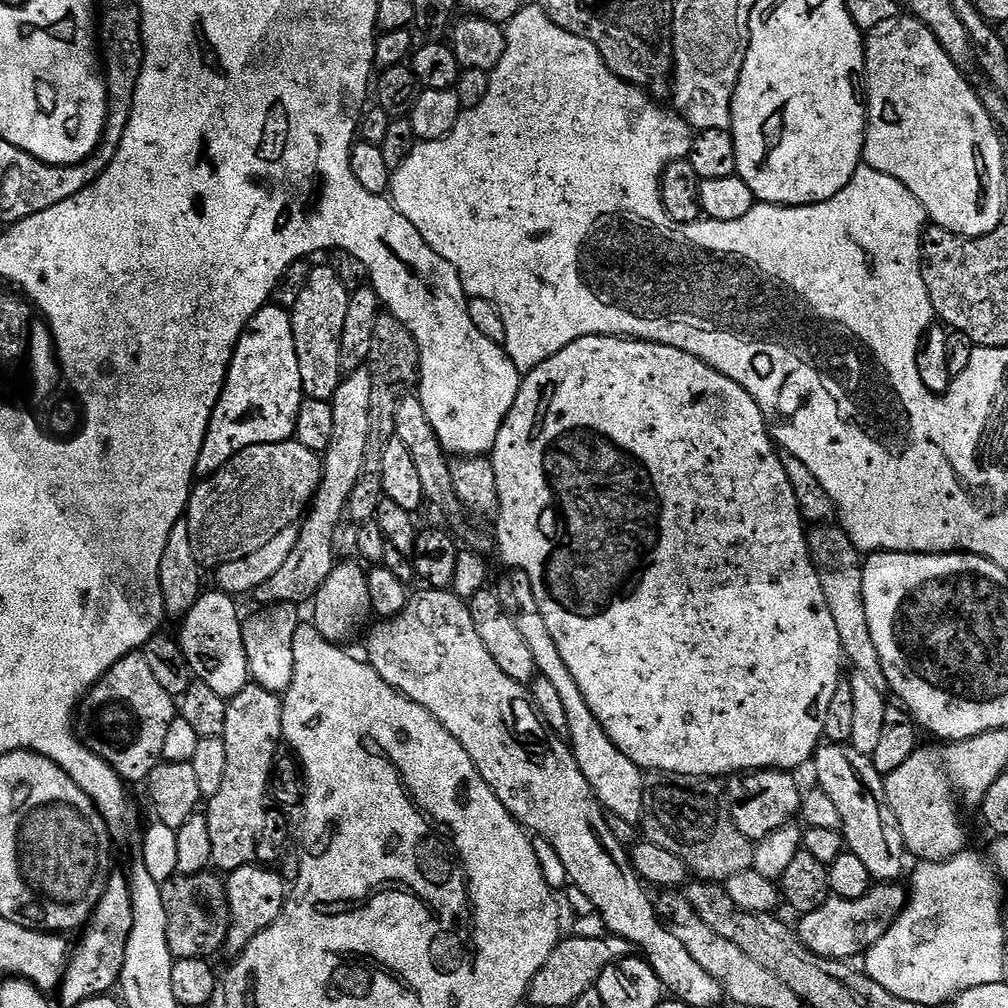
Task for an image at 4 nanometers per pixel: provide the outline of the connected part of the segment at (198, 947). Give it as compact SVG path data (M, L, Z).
M208 870L189 876L177 874L160 885L162 902L166 906L168 941L176 960L212 958L216 951L219 953L224 947L232 921L228 909L228 890L219 875L211 874L216 875Z

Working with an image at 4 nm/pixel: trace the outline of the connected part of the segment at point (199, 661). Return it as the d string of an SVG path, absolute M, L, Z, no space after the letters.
M219 590L213 592L212 600L203 601L204 612L193 610L183 617L184 629L178 632L178 639L192 667L193 677L206 682L206 686L219 696L231 698L250 683L247 654L243 648L242 615L233 597Z

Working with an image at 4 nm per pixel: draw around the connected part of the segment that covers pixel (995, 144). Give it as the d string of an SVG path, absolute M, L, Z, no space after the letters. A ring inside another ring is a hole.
M911 14L901 15L899 18L886 22L882 26L871 29L864 41L864 70L866 73L866 103L868 105L868 129L864 131L863 163L867 167L878 170L878 174L890 174L890 178L898 178L918 202L922 202L928 219L935 227L945 228L955 236L963 236L970 240L977 240L980 236L988 236L1006 219L1004 212L1004 144L1001 133L998 131L986 106L982 106L977 89L968 85L968 80L963 76L961 65L948 57L946 50L934 38L934 34L922 21Z

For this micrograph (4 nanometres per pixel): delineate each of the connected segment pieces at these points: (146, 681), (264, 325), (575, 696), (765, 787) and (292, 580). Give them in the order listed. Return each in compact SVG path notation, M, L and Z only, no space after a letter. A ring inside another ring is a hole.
M139 651L122 657L114 666L110 666L108 673L99 680L86 697L82 714L77 715L74 723L77 733L82 734L82 739L88 748L98 758L110 762L110 766L126 782L132 780L147 781L154 770L154 766L162 763L162 746L166 743L166 734L170 731L170 722L178 719L178 704L162 685L154 679L146 658Z
M269 302L262 310L258 310L258 314L254 314L254 318L250 318L250 322L244 327L244 333L240 336L240 341L236 344L224 389L214 406L206 438L198 454L196 476L200 478L212 476L219 468L226 466L230 458L234 458L243 448L249 448L251 444L293 439L296 434L298 410L305 398L302 390L302 374L298 370L298 350L294 350L291 311L281 308L275 302Z
M529 610L516 616L516 625L522 638L526 638L530 646L530 655L536 663L537 673L547 678L562 698L570 725L566 738L570 743L574 762L578 762L578 770L582 770L582 778L586 778L593 794L596 795L596 800L608 816L617 816L622 818L622 822L639 825L644 819L645 773L637 764L630 762L630 758L626 758L626 754L622 754L618 746L614 746L602 722L594 718L594 710L586 706L586 698L582 698L582 690L578 690L578 682L574 682L574 674L570 674L566 662L562 662L562 653L558 650L553 636L550 635L544 619L535 611Z
M761 770L737 774L727 781L726 795L734 826L753 842L765 840L774 830L784 828L800 816L802 787L792 772Z
M357 367L355 370L349 371L341 379L338 390L330 402L334 410L334 438L330 442L328 449L322 454L324 473L320 479L320 488L316 491L315 496L312 497L312 503L299 525L300 537L297 545L294 546L293 552L286 558L285 564L276 571L274 578L270 578L270 582L262 582L262 586L256 589L254 599L257 600L257 605L267 606L280 603L299 606L307 605L318 594L322 582L326 582L326 578L330 578L330 570L336 567L338 563L338 557L336 557L336 531L339 530L340 524L345 523L344 511L348 505L348 499L354 494L354 486L358 486L358 474L362 474L362 462L366 462L368 435L370 434L371 393L372 374L367 367Z

